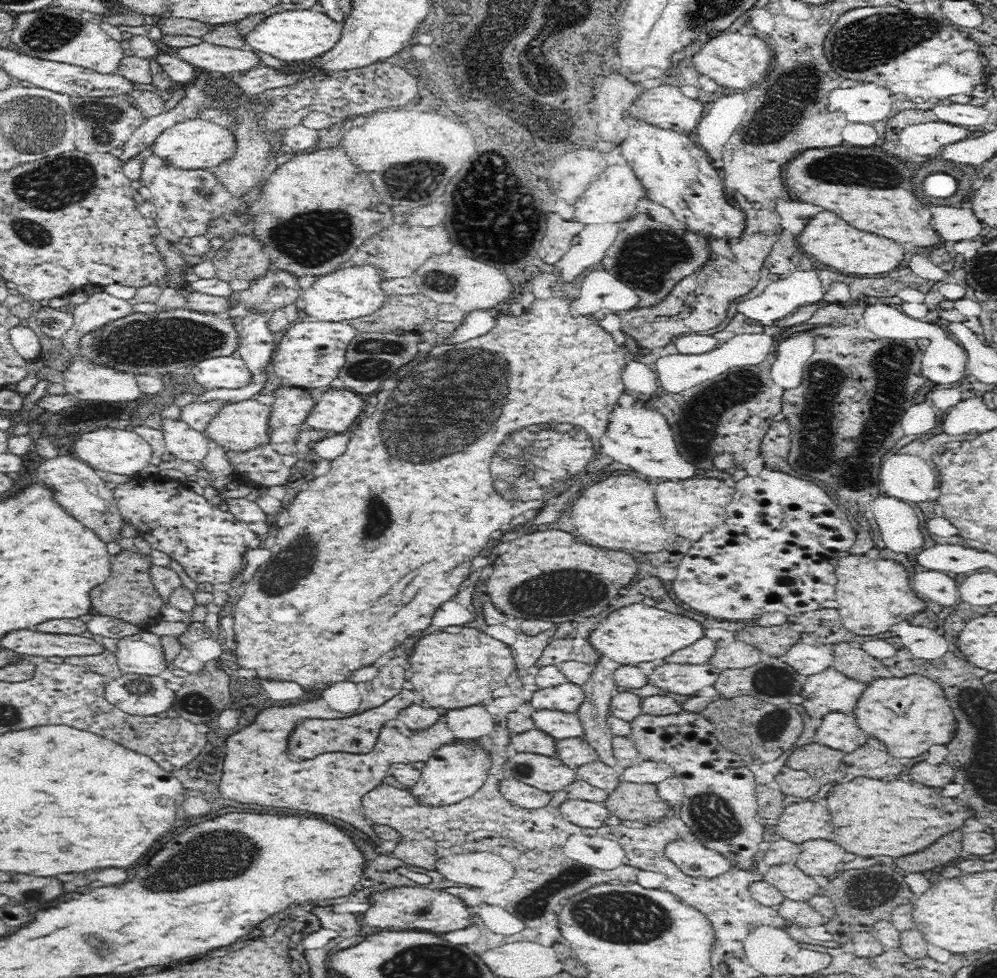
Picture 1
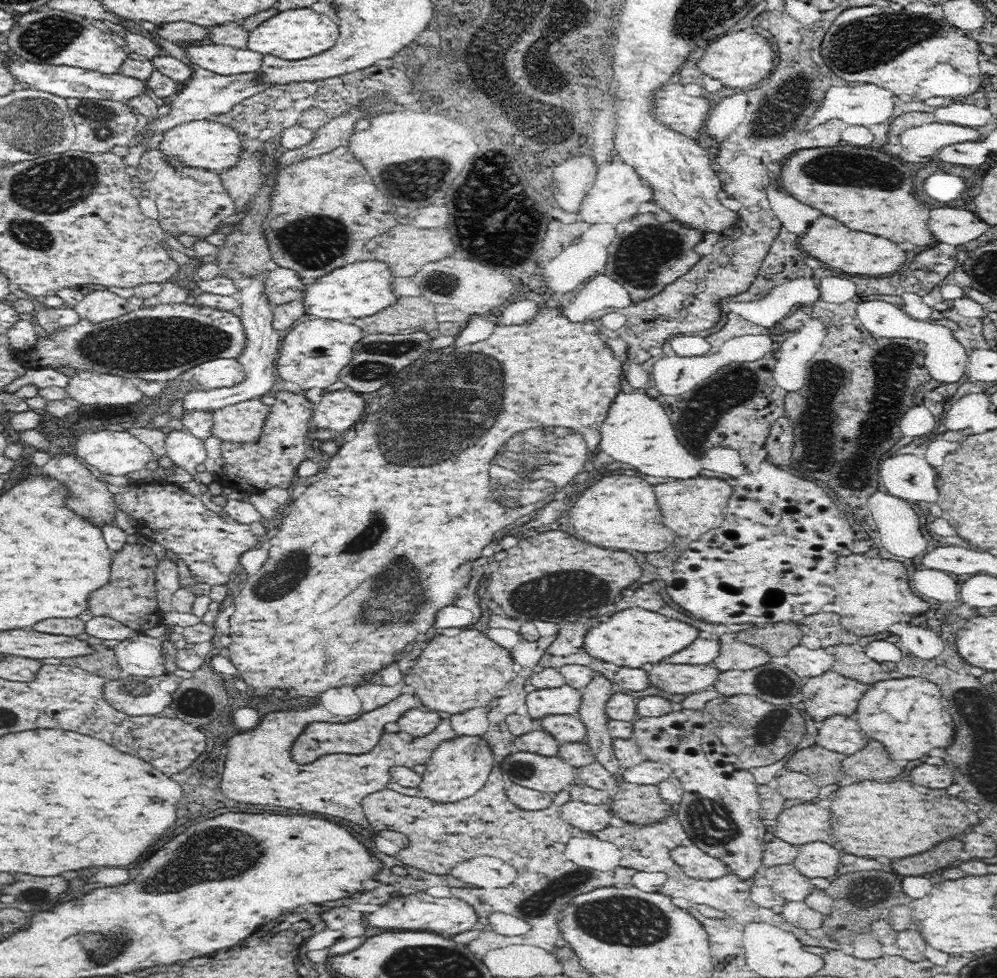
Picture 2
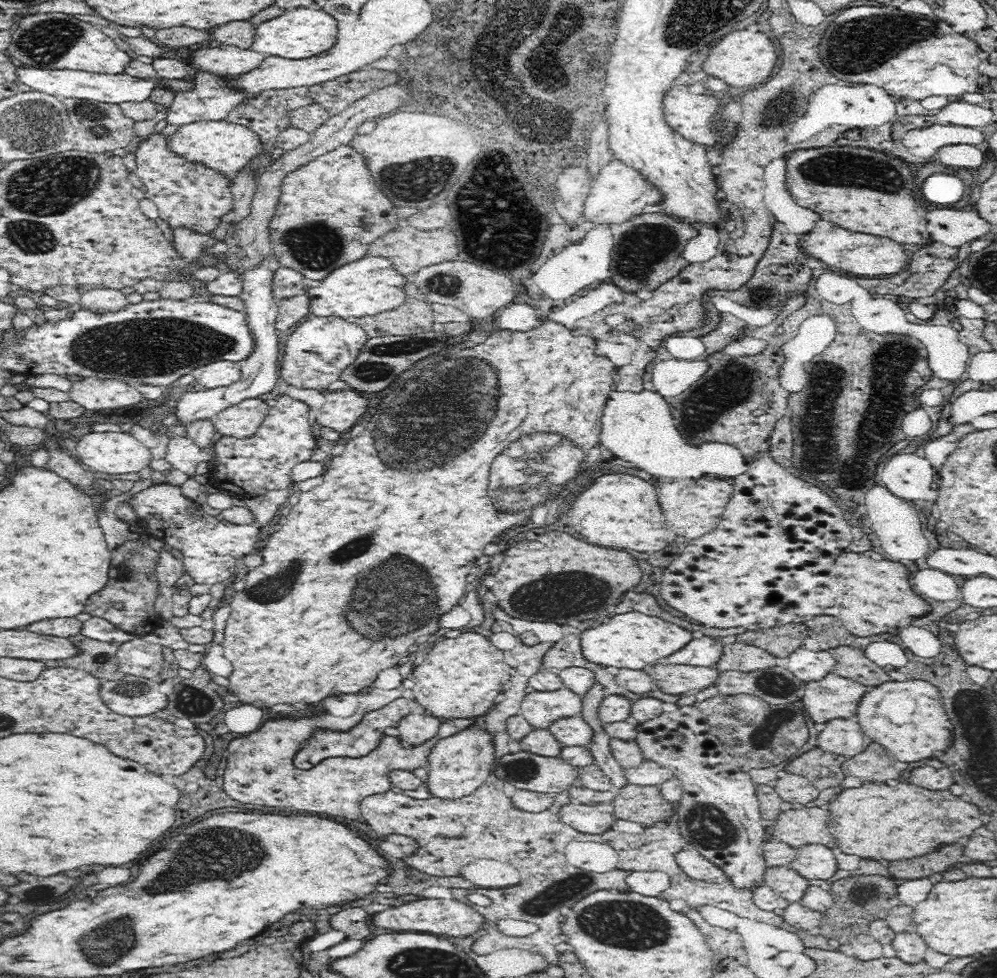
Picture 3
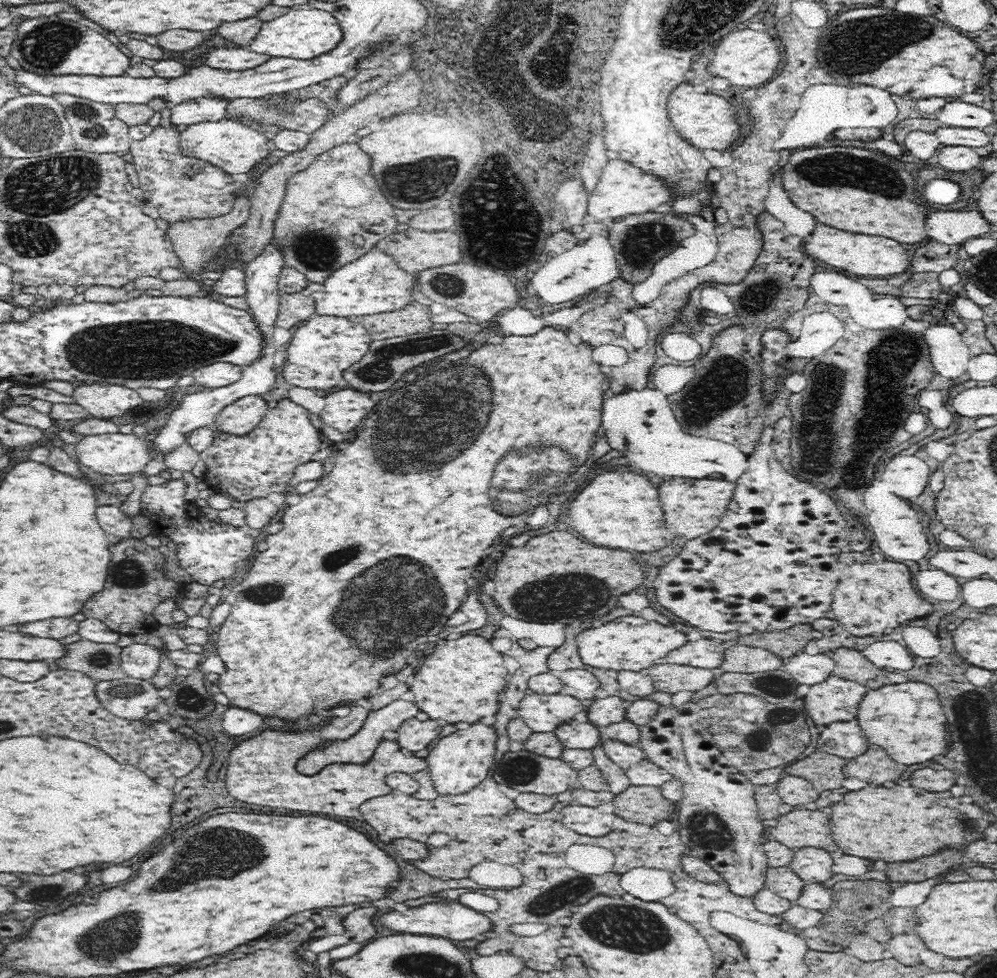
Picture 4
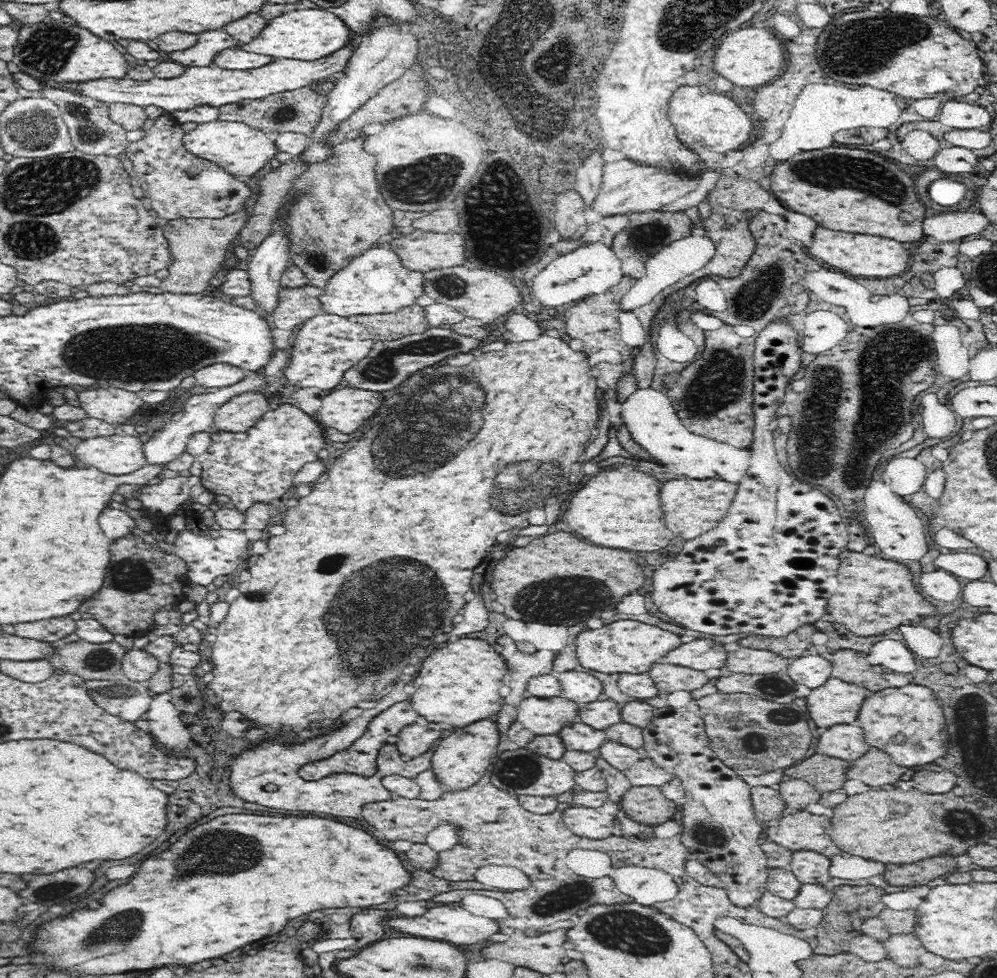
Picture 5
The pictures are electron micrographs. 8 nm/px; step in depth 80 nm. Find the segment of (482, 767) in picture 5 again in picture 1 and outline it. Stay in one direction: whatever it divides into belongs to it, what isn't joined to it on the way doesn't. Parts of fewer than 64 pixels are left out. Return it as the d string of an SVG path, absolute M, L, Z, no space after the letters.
M446 744L424 764L416 784L408 787L417 804L425 806L454 805L472 796L487 780L491 768L489 755L476 744Z

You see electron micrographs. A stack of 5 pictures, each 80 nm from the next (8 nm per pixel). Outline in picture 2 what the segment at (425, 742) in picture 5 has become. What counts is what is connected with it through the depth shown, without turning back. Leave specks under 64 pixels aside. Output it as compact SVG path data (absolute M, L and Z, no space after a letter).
M425 707L410 708L395 723L385 724L385 731L394 729L410 738L423 736L436 728L442 716L441 712L429 710Z

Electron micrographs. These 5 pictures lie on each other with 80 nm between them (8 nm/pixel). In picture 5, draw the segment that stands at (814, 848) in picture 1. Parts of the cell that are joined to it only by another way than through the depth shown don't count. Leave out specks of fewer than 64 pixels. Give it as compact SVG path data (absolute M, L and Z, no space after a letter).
M815 850L793 851L788 868L800 880L800 883L824 885L830 881L831 860L825 854Z

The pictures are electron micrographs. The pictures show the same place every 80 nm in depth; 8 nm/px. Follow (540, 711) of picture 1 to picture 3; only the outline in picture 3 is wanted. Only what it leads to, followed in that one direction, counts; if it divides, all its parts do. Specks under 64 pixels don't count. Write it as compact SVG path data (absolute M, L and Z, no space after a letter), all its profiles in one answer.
M580 714L568 718L556 718L546 728L561 742L561 745L587 746L592 739L592 729Z

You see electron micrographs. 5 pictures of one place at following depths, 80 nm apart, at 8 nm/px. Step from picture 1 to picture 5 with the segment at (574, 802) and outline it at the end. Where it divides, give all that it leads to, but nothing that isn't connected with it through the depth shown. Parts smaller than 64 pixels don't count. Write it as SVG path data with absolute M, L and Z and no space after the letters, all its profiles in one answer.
M577 807L566 808L562 812L562 822L568 830L578 836L588 838L606 838L616 832L616 817L614 815L602 814L598 810Z

